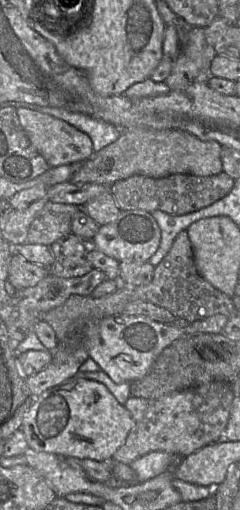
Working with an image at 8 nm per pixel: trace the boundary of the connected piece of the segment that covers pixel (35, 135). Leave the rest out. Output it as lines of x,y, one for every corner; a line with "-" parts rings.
24,107
16,108
16,112
20,125
29,141
47,161
50,168
76,162
85,162
95,153
90,137
65,121

